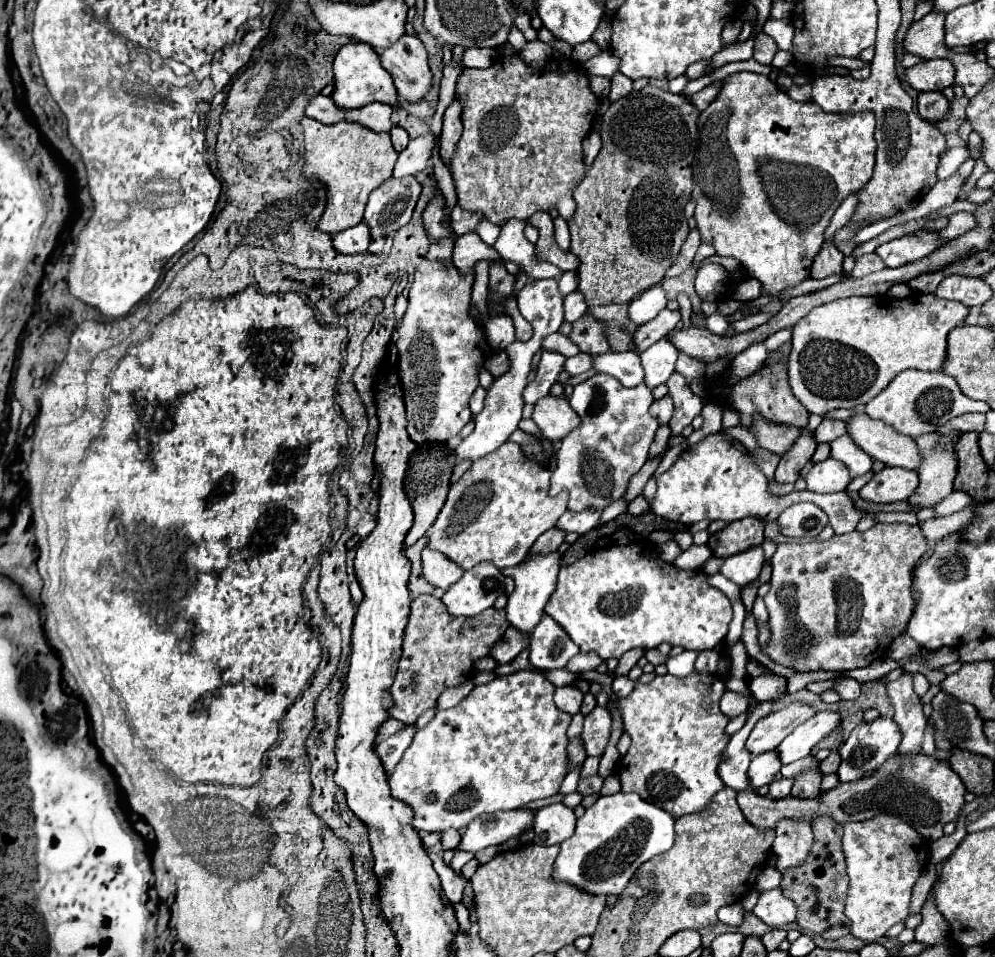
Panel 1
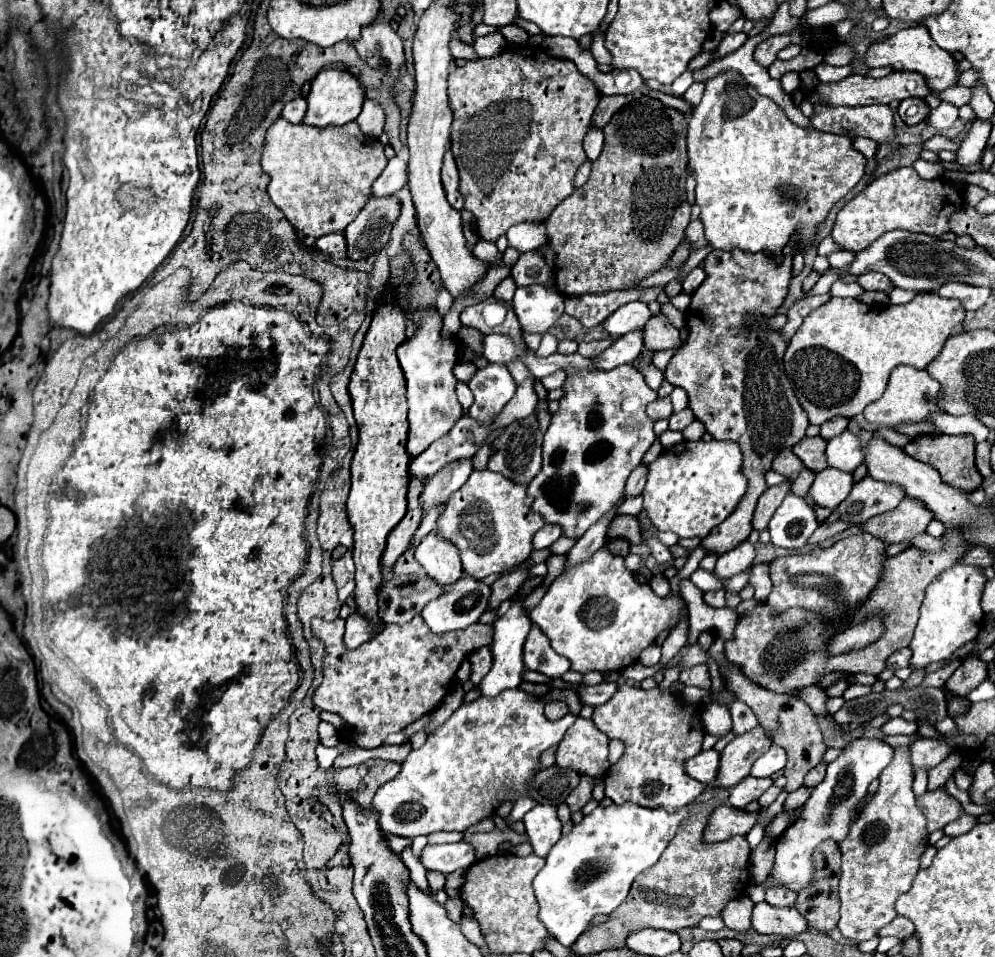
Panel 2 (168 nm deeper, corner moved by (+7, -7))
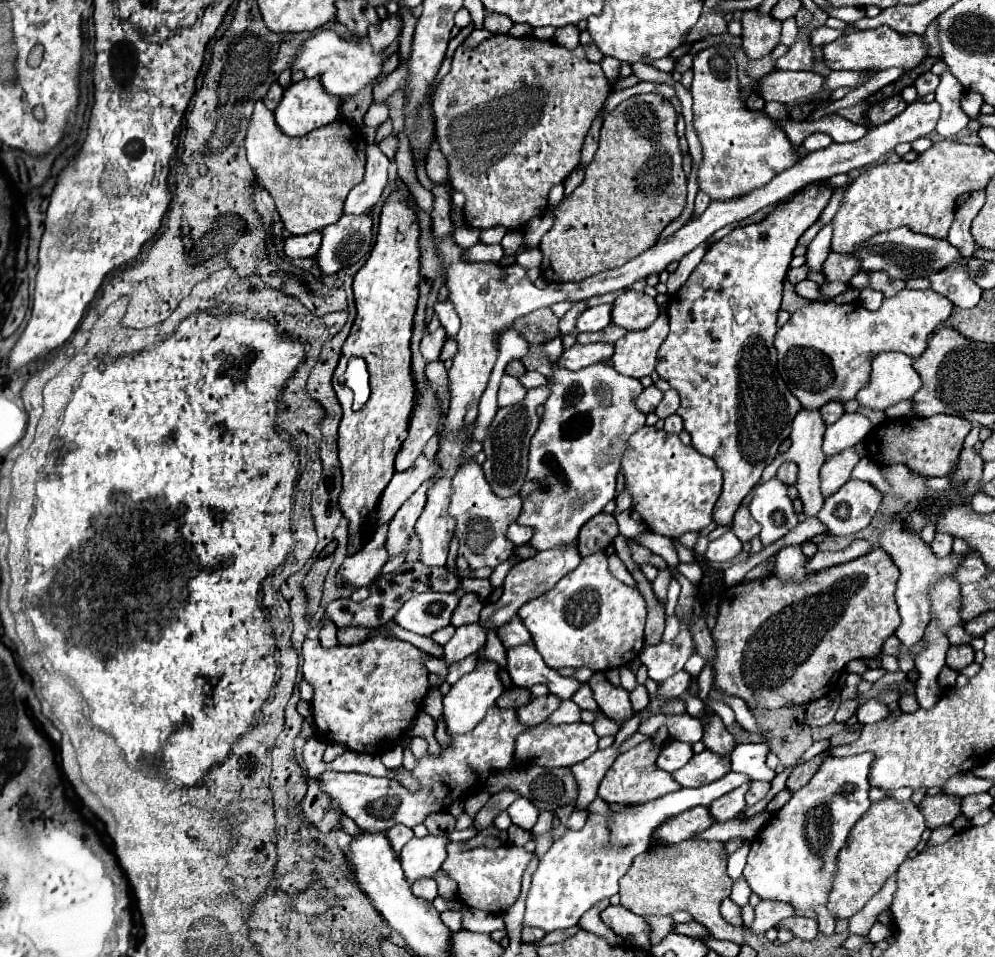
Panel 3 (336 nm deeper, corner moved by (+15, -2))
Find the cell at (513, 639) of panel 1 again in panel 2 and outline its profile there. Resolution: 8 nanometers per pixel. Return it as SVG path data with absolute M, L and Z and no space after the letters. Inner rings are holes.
M480 648L476 652L472 652L472 656L468 656L470 664L472 664L472 670L470 670L470 682L472 684L478 684L490 670L492 666L492 654L490 654L490 648Z

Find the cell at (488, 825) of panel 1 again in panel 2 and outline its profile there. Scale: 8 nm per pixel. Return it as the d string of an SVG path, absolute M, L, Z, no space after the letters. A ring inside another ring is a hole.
M468 842L456 844L426 844L420 852L420 862L428 872L450 874L458 868L468 868L474 862L474 848Z

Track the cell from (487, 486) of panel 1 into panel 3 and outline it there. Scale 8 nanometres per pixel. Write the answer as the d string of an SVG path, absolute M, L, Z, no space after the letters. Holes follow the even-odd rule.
M470 443L466 447L464 465L460 465L456 475L452 477L454 491L452 491L452 501L448 507L450 517L456 519L454 539L458 541L458 555L462 555L472 569L496 567L512 555L514 545L506 537L506 531L518 519L518 515L522 511L522 501L518 495L502 499L496 493L492 493L492 487L488 485L488 481L484 477L482 465L470 461L470 457L480 449L482 449L480 443Z

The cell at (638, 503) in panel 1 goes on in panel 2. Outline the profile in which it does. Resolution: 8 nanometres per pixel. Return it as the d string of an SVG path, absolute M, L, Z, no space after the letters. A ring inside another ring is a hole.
M614 516L614 520L610 522L608 530L606 530L606 538L614 540L614 538L622 538L628 540L630 544L640 544L640 526L638 526L638 518L636 516Z

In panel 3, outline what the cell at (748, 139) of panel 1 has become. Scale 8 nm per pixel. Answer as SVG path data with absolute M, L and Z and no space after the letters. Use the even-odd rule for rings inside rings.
M708 47L696 53L692 69L694 69L694 81L690 87L690 93L694 97L692 125L702 145L702 161L698 165L698 189L700 191L704 191L712 201L738 199L738 197L752 193L754 189L764 187L768 181L772 181L774 175L798 163L800 157L796 153L796 147L790 143L784 129L780 129L776 121L766 117L762 111L752 111L746 107L746 101L740 97L738 69L736 69L736 61L730 51Z

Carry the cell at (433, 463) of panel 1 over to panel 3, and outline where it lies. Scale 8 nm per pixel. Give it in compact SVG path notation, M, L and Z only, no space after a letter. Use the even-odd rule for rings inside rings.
M382 523L372 533L370 541L364 543L364 549L356 553L356 557L346 557L338 573L344 583L352 587L366 587L382 571L384 563L388 561L388 551L384 543L386 533L388 533L388 523Z

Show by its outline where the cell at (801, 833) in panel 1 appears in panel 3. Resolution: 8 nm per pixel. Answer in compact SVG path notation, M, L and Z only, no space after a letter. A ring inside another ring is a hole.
M762 899L756 905L756 921L752 925L754 933L764 933L772 927L776 927L784 917L794 915L794 907L782 901L770 901L770 899Z

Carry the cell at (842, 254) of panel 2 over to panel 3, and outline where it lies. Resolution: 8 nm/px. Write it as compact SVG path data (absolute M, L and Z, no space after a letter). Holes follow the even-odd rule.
M826 225L820 229L820 233L814 237L814 241L808 245L808 267L814 271L822 269L822 263L830 255L830 239L832 239L832 225Z

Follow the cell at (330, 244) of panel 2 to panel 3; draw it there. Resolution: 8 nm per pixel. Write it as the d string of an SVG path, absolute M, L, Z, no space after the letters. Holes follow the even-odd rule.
M312 231L312 233L306 233L306 235L288 237L284 251L292 259L296 259L296 257L316 257L320 245L322 245L322 233Z

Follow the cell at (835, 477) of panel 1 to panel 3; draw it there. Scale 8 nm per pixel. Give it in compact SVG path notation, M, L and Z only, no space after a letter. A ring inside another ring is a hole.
M854 447L846 449L840 455L834 455L830 459L826 459L826 463L820 469L820 487L822 487L822 495L830 497L832 493L836 493L848 479L852 469L856 467L856 463L860 461L860 457L856 455ZM850 463L850 469L848 469Z

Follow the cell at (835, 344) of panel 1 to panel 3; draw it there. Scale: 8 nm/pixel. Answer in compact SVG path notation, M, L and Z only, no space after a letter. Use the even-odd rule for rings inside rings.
M902 289L898 295L884 299L878 311L868 311L860 301L846 303L846 305L840 305L834 301L806 303L804 307L794 311L790 315L790 321L784 327L780 327L776 333L774 347L778 351L778 373L786 381L792 395L798 397L802 407L808 411L820 409L830 401L846 403L854 399L862 387L868 385L870 365L878 353L898 351L898 353L910 355L912 359L920 357L928 345L930 335L940 323L944 323L952 315L952 309L954 309L954 303L932 289L924 289L924 291Z

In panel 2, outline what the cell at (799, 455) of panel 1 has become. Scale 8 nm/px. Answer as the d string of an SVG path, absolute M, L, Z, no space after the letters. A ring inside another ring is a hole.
M780 484L780 486L772 486L772 488L766 488L766 492L758 498L758 504L756 504L756 510L754 510L754 518L752 518L752 528L762 532L768 528L768 522L774 514L774 510L780 506L782 498L786 496L786 492L790 490L790 484Z

